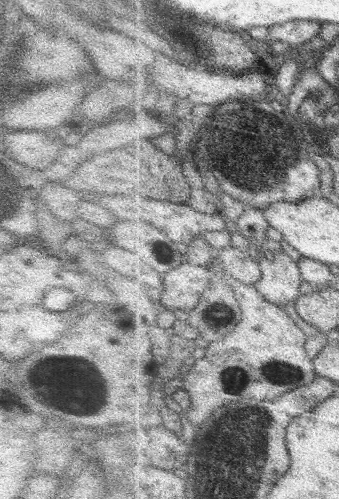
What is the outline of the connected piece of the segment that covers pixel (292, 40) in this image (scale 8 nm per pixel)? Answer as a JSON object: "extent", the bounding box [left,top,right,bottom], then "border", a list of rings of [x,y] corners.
{"extent":[270,21,322,47],"border":[[[290,21],[284,25],[275,25],[270,28],[271,44],[273,41],[285,41],[292,47],[300,47],[310,43],[322,33],[322,22],[319,21]]]}

